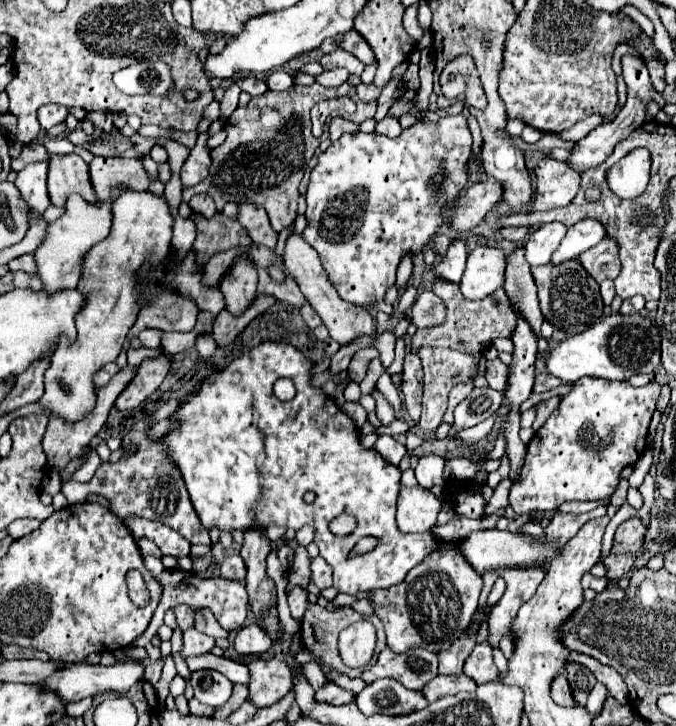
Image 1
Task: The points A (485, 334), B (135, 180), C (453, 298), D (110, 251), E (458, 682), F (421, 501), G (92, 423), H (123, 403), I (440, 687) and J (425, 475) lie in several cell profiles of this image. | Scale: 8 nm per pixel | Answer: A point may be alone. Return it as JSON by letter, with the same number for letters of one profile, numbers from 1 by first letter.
{"A":1,"B":2,"C":1,"D":3,"E":4,"F":5,"G":6,"H":7,"I":4,"J":8}

